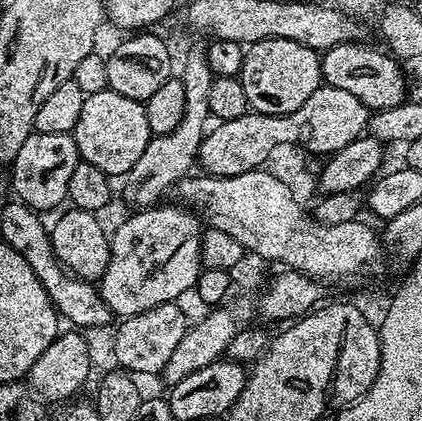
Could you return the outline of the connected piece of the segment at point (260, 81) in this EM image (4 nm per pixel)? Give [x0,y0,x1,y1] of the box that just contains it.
[239,40,323,114]

